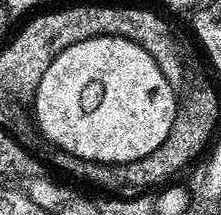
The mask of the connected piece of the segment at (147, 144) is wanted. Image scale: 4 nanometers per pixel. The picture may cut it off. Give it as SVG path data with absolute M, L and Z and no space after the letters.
M99 36L98 38L90 38L86 42L78 42L74 46L70 46L66 50L62 50L62 54L58 54L58 58L54 58L54 62L50 62L50 66L46 70L46 74L42 74L42 82L36 91L36 102L34 105L34 123L41 136L49 145L52 144L58 148L61 153L71 153L80 160L93 161L120 161L122 163L134 162L135 159L146 157L151 151L158 149L162 142L166 141L167 136L171 132L172 123L175 120L178 96L172 88L173 81L166 75L165 69L156 65L156 60L147 52L148 48L143 44L135 44L126 38L118 38L117 36Z

